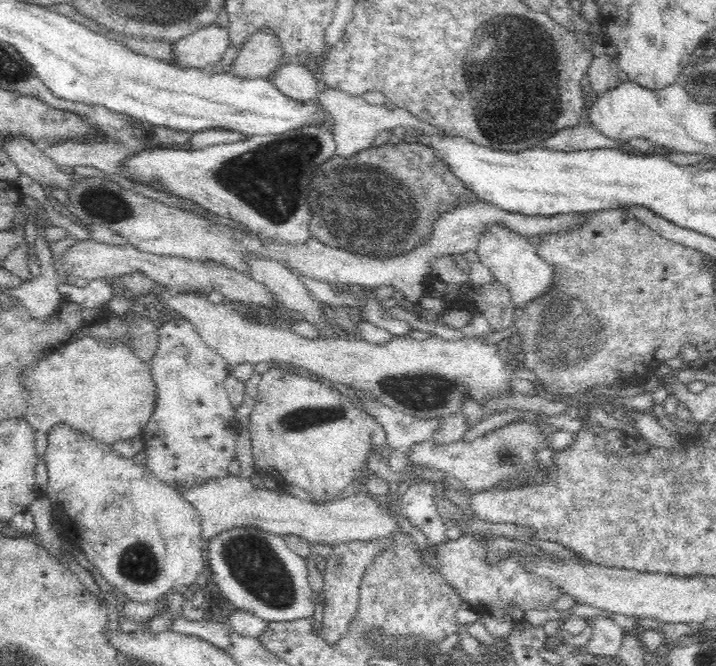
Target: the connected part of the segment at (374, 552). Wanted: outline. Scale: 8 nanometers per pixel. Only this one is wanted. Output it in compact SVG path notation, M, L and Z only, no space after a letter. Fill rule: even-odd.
M388 537L369 540L352 541L333 546L332 553L326 558L325 573L323 574L323 594L325 609L322 618L322 635L330 643L338 642L346 634L351 620L359 607L359 594L366 568L372 564L378 555L384 553L394 542Z

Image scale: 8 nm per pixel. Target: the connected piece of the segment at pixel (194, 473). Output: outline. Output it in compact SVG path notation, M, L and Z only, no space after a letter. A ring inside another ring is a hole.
M168 319L158 323L158 348L152 360L152 378L158 386L158 400L151 420L142 432L146 465L161 482L176 488L189 487L198 481L232 474L230 462L236 457L236 418L225 387L228 361L210 349L200 338L197 327L186 319Z

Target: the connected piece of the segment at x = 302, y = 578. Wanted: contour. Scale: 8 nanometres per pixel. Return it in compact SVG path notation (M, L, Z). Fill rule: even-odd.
M252 525L230 529L209 540L208 557L209 578L220 588L222 596L238 609L251 612L266 621L287 621L313 616L315 598L308 582L305 558L288 548L284 536L274 535Z

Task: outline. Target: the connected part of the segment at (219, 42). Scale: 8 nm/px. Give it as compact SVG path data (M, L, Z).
M218 23L206 28L198 28L184 38L177 39L173 44L174 60L170 61L182 69L207 71L224 58L229 48L227 28Z

